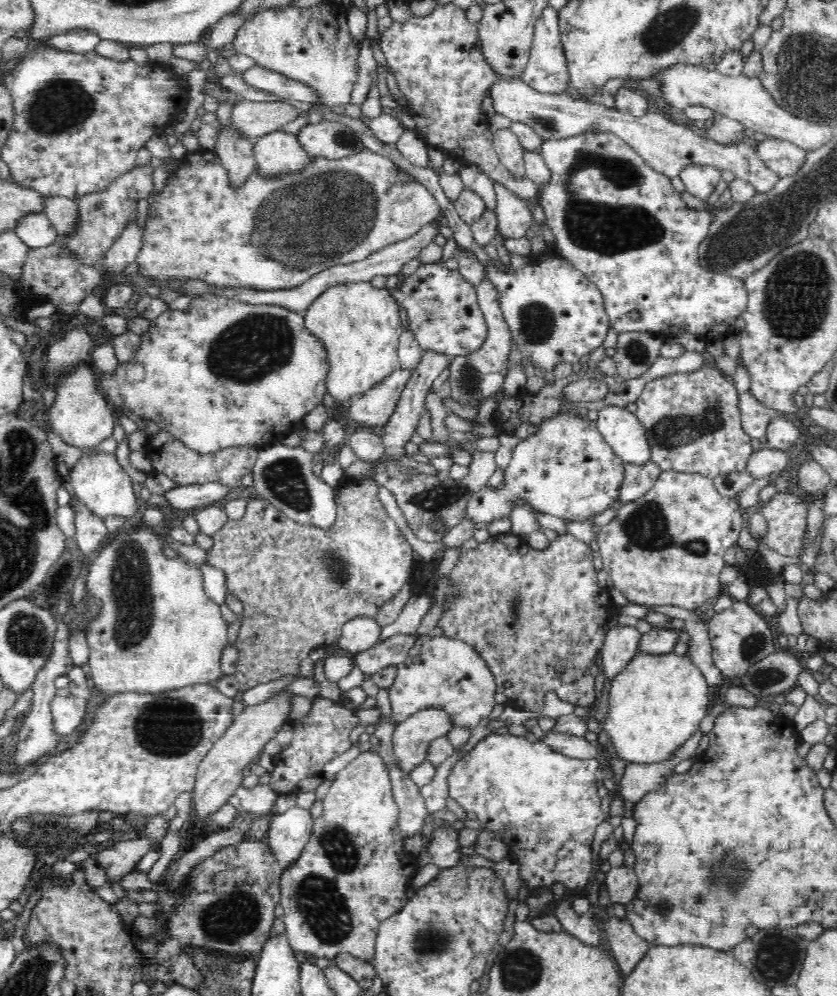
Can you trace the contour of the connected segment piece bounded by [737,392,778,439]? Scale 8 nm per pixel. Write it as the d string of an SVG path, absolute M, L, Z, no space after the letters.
M748 392L737 394L737 409L740 414L741 429L750 438L763 437L769 418L778 415L778 412L766 408Z

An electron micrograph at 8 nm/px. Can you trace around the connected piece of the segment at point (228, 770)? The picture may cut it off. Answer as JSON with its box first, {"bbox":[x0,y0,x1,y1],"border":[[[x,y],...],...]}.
{"bbox":[191,687,295,822],"border":[[[284,687],[284,690],[266,698],[262,704],[246,705],[238,716],[233,715],[231,723],[200,763],[191,800],[198,820],[203,822],[210,819],[210,814],[217,811],[222,803],[236,793],[237,788],[242,785],[243,770],[246,766],[252,762],[265,761],[263,756],[265,744],[276,735],[283,724],[289,722],[295,696],[294,692],[288,692]]]}

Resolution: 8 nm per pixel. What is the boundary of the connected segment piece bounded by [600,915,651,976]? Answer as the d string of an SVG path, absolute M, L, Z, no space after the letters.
M610 916L606 921L600 921L600 930L604 941L608 944L608 949L612 954L612 957L617 962L617 967L621 975L630 974L630 971L634 970L634 966L642 960L642 956L646 953L646 950L650 948L650 943L645 941L638 933L635 932L631 922L627 918L618 918L618 916Z

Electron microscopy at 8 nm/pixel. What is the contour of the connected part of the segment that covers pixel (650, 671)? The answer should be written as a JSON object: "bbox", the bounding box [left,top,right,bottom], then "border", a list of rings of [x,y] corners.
{"bbox":[602,649,713,763],"border":[[[638,649],[611,679],[608,716],[602,729],[627,763],[660,762],[674,756],[706,716],[713,687],[690,655],[646,653]]]}

